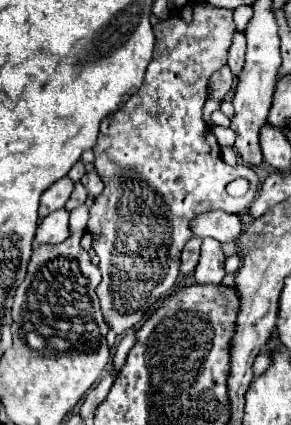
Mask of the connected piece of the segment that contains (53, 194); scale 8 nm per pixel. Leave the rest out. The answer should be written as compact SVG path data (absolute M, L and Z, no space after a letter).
M68 176L60 178L58 182L54 182L40 198L40 218L48 216L54 210L64 208L64 204L70 198L72 190L74 190L74 182Z

